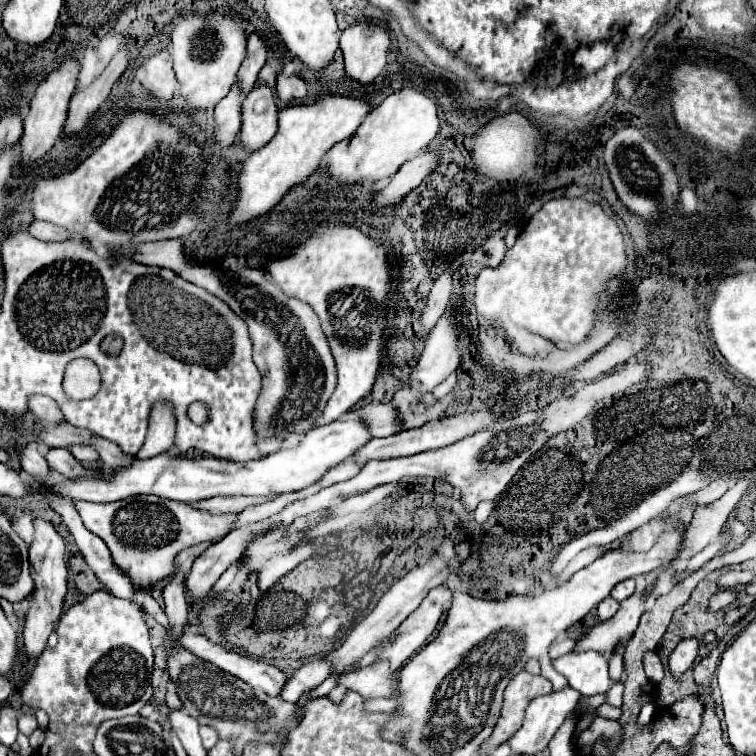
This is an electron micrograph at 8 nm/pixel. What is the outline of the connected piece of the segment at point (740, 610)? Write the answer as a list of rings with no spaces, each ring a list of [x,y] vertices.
[[[744,605],[744,607],[734,607],[734,609],[726,611],[724,621],[726,621],[728,625],[734,625],[734,623],[736,623],[736,621],[740,621],[748,611],[750,611],[750,607],[748,607],[748,605]]]

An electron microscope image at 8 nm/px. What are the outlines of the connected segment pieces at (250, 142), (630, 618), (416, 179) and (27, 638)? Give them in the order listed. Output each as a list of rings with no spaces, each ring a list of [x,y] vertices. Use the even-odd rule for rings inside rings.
[[[260,85],[252,89],[242,103],[242,127],[240,127],[240,147],[248,153],[258,151],[276,135],[276,95],[270,87]]]
[[[636,591],[632,597],[624,599],[616,615],[610,617],[608,621],[594,625],[582,639],[577,641],[574,651],[594,650],[602,653],[604,657],[610,657],[614,649],[636,631],[638,619],[646,607],[646,597],[648,597],[646,591]]]
[[[422,153],[414,157],[412,161],[404,163],[398,173],[392,177],[392,181],[378,193],[372,195],[374,205],[378,207],[392,207],[400,203],[414,187],[422,183],[426,175],[430,175],[436,167],[436,153]]]
[[[36,519],[34,527],[36,527],[36,533],[28,555],[30,575],[34,579],[34,591],[30,597],[30,609],[26,613],[26,623],[24,623],[24,649],[28,657],[38,657],[46,647],[48,635],[54,629],[54,621],[58,621],[62,613],[62,603],[66,595],[66,577],[68,577],[64,539],[56,533],[54,525],[48,521]]]

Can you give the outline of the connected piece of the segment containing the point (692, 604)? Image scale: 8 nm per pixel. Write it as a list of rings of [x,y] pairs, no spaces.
[[[718,569],[712,571],[710,575],[706,575],[706,579],[702,579],[696,589],[692,591],[688,603],[684,603],[682,607],[678,607],[672,615],[672,621],[664,633],[664,637],[660,639],[658,645],[658,655],[662,657],[662,663],[666,665],[670,653],[674,651],[674,647],[688,637],[696,637],[702,639],[706,631],[716,631],[716,627],[722,625],[722,613],[712,613],[708,611],[708,599],[714,591],[718,591],[718,577],[724,573],[726,569]]]

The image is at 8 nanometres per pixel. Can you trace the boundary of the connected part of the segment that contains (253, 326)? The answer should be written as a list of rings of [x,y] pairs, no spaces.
[[[180,241],[128,243],[122,251],[136,263],[168,267],[174,273],[180,273],[182,279],[226,301],[230,309],[246,321],[250,341],[254,345],[254,363],[262,375],[262,391],[252,413],[254,431],[260,437],[284,439],[288,433],[306,433],[312,429],[314,419],[322,415],[336,389],[336,363],[320,321],[310,305],[288,297],[276,283],[268,281],[260,269],[240,265],[232,255],[222,261],[198,265],[184,255]]]

